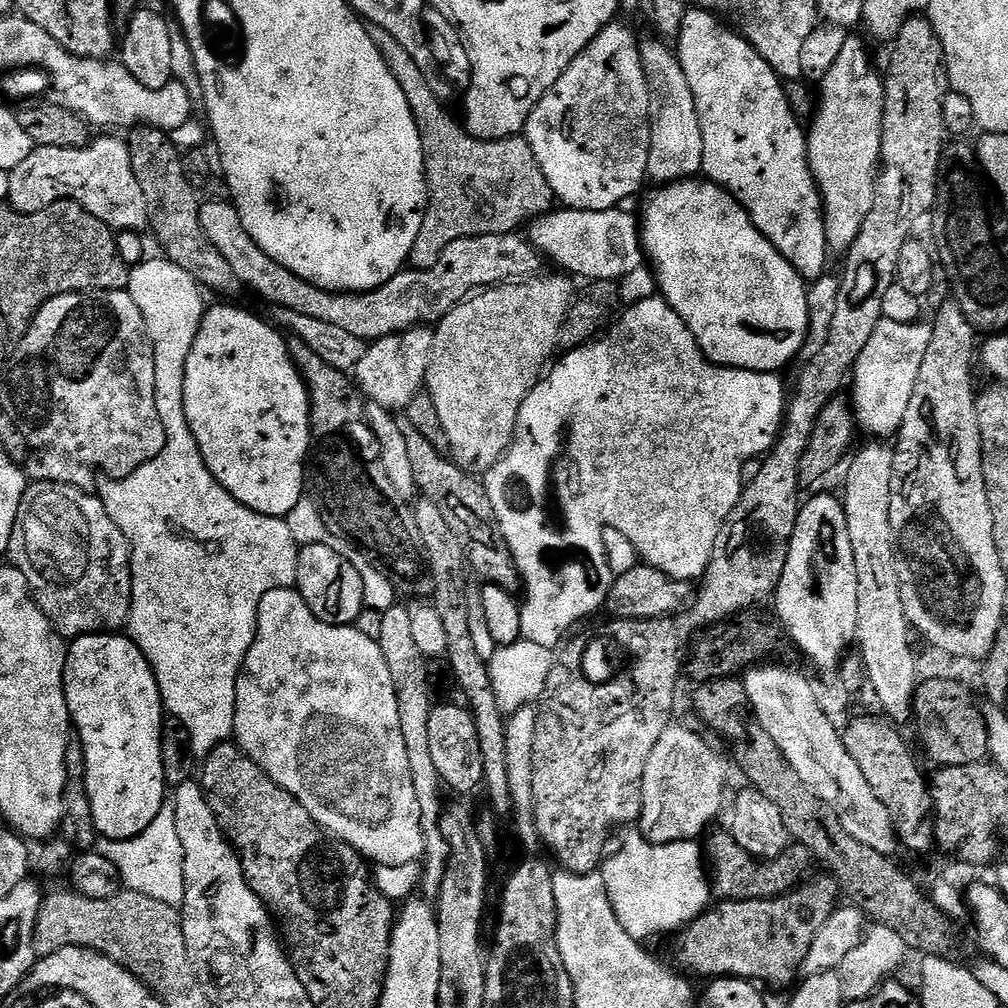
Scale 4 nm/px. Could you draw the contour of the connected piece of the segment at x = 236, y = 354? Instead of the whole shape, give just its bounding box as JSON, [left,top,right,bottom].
[182,303,312,518]

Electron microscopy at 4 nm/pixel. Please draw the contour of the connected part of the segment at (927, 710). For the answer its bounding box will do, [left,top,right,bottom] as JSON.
[913,678,989,767]

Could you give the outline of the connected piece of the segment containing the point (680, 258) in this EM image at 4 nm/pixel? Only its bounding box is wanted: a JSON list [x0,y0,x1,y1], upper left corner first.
[642,178,808,373]

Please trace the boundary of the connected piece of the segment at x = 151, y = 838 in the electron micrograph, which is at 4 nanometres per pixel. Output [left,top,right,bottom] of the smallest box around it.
[98,822,184,909]

